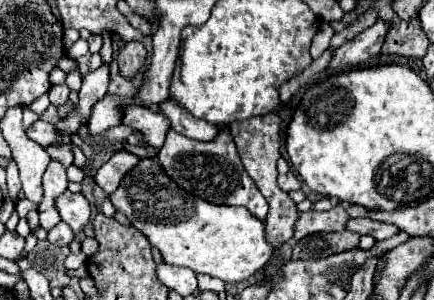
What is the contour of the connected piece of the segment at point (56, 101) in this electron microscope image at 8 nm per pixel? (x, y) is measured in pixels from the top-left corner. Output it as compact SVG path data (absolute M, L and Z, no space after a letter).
M62 84L62 86L52 86L50 92L48 92L50 104L54 104L54 106L66 104L66 102L68 102L68 94L70 94L70 88L68 88L66 84Z

